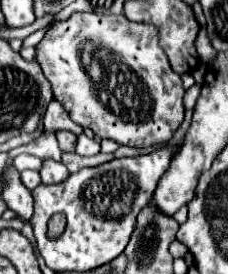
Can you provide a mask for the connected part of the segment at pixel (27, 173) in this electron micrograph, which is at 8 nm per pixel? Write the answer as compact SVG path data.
M23 170L23 172L21 172L21 180L23 180L23 184L25 184L29 190L33 190L33 188L37 188L37 186L41 184L41 176L39 176L39 172L35 172L35 170Z

